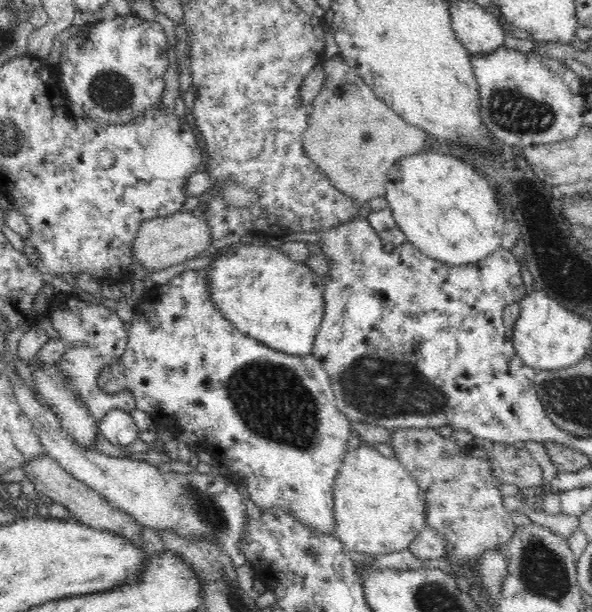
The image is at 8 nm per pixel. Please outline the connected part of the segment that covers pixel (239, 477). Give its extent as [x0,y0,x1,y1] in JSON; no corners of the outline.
[99,270,354,535]

